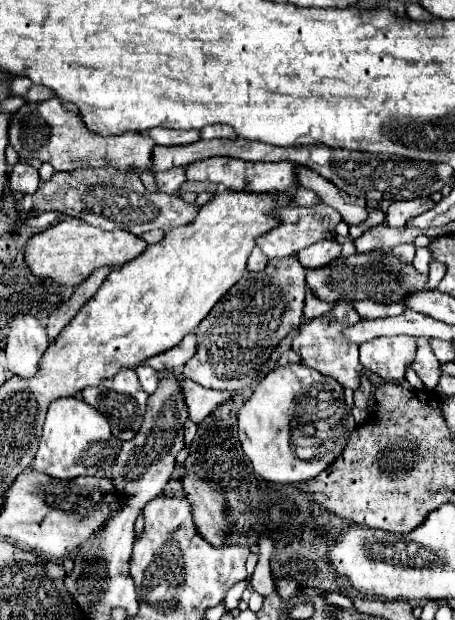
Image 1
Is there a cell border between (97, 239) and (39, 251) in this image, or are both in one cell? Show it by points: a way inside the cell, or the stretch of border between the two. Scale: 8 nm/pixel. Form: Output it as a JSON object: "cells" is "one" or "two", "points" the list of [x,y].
{"cells":"one","points":[[64,244]]}

